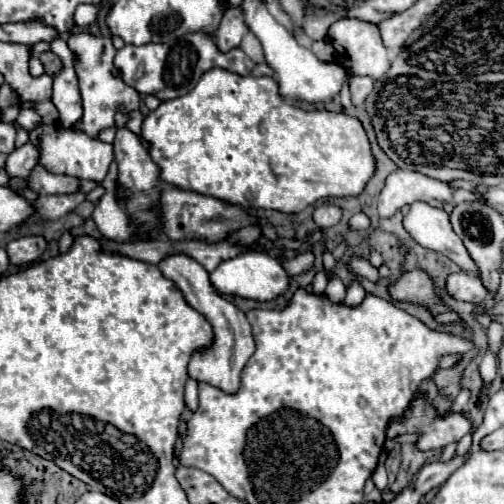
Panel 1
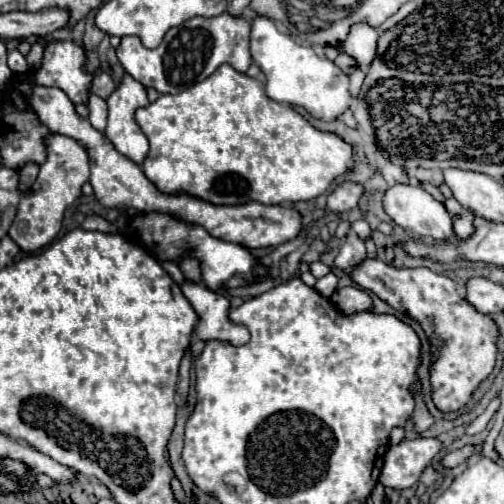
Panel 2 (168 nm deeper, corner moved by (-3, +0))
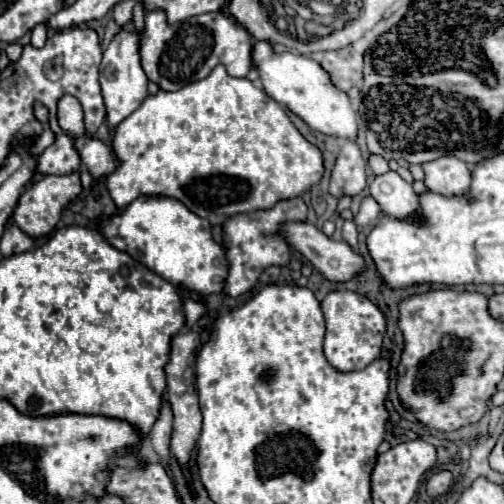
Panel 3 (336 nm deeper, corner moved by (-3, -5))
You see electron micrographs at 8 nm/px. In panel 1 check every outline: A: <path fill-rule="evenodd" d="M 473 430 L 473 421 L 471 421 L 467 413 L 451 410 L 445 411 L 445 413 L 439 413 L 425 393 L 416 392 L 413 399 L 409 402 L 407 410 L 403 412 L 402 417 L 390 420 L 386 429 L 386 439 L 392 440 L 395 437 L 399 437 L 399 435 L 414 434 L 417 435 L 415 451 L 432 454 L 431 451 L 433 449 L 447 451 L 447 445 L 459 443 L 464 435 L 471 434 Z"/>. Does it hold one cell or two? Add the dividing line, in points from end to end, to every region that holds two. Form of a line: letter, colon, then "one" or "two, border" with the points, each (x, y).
A: one

